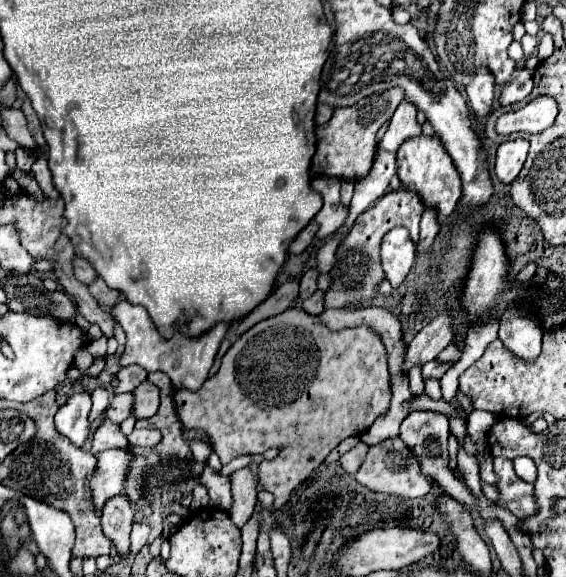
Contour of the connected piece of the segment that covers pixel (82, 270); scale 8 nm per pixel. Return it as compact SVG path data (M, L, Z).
M73 258L73 274L83 284L91 284L97 278L93 266L87 260L83 260L83 258Z

